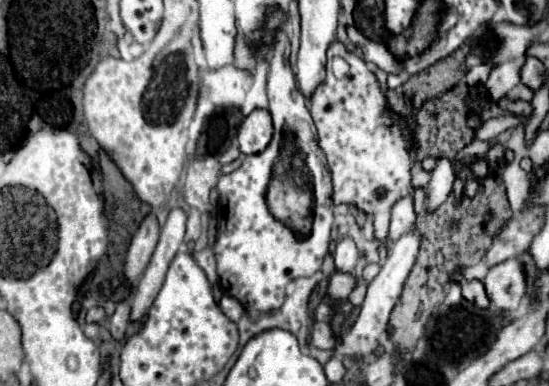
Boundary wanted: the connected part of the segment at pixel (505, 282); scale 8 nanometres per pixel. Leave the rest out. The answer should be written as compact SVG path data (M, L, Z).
M509 258L491 266L483 278L483 286L493 306L501 310L515 310L527 290L523 264L519 258Z

